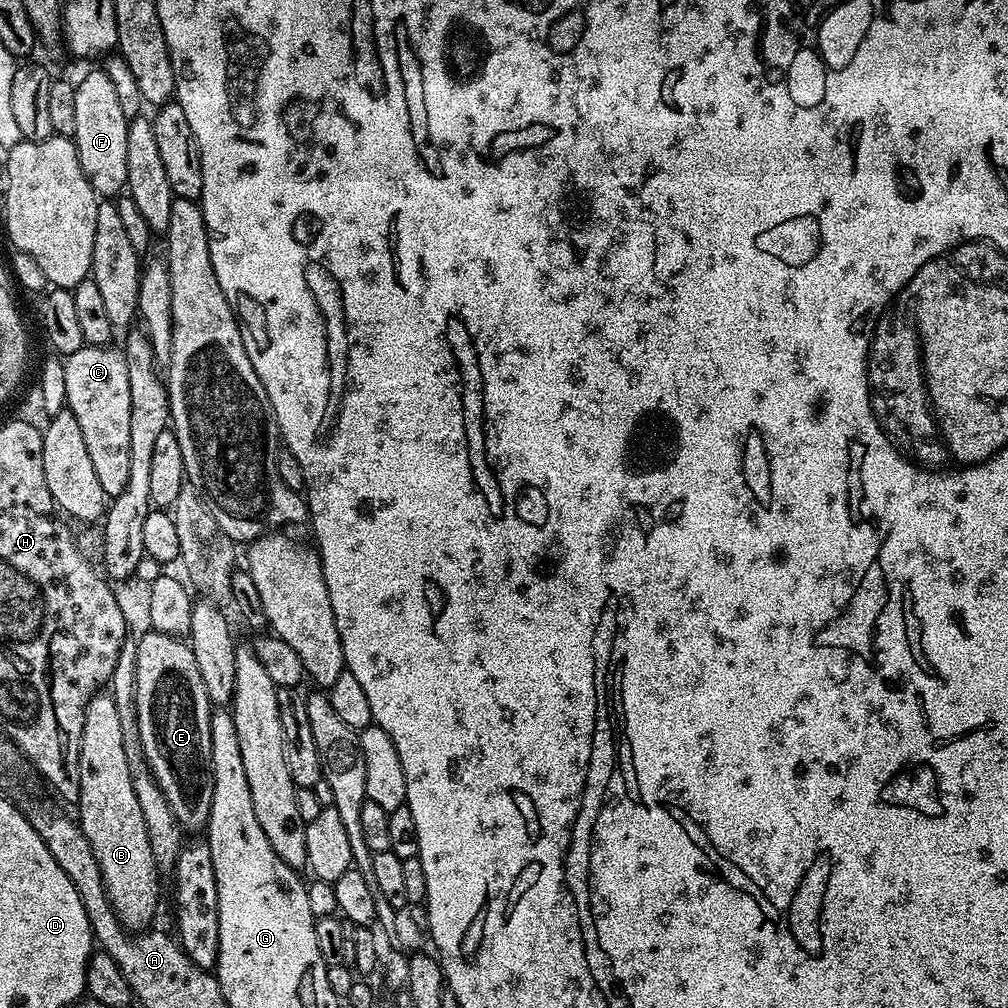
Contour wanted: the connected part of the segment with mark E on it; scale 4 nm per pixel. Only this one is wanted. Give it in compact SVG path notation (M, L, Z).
M151 631L145 634L137 646L136 708L145 760L166 796L177 824L188 832L207 829L210 802L214 798L210 758L210 726L214 708L208 703L206 686L202 686L202 673L198 670L198 662L194 662L191 643L168 633Z

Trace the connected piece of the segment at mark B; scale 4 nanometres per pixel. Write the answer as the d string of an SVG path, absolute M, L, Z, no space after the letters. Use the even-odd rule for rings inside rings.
M95 694L90 697L86 706L85 725L82 726L80 753L78 754L78 778L81 780L80 816L78 823L82 834L86 834L86 842L90 842L90 850L94 850L94 858L98 862L98 870L102 870L102 882L106 886L106 894L112 903L114 914L121 925L129 930L144 930L156 916L160 908L160 876L156 873L158 857L150 852L149 835L146 834L145 819L142 818L141 807L138 806L137 795L134 794L130 778L129 763L126 762L125 747L122 742L121 720L111 694Z

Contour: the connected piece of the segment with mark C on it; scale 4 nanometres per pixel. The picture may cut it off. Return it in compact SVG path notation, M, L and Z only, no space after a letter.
M90 344L74 350L74 354L66 358L65 378L67 407L72 409L78 418L86 446L89 447L90 458L94 461L104 461L96 465L98 480L106 493L118 493L126 486L130 474L130 470L118 470L118 464L112 462L112 392L118 392L118 386L126 386L126 380L130 380L124 353L119 347L103 344Z

